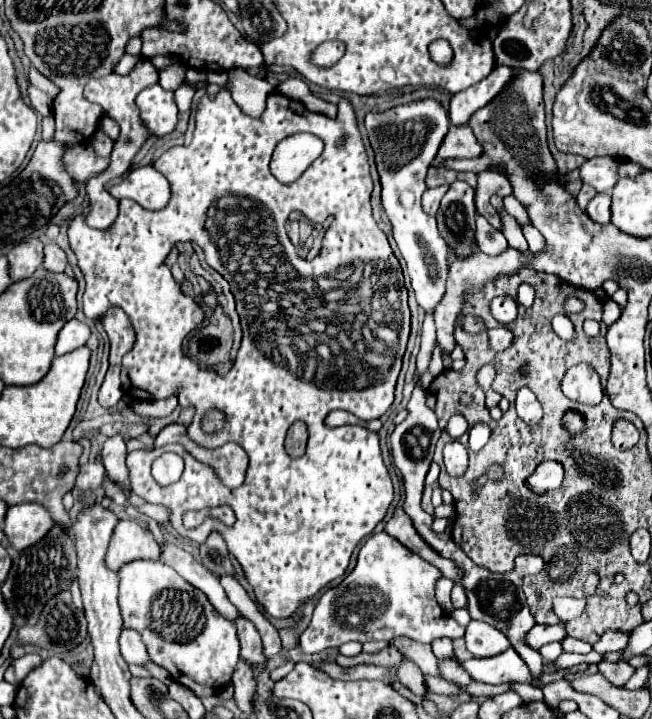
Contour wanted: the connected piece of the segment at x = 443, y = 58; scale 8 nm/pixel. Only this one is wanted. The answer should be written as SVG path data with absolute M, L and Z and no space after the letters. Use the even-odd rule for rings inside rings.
M439 40L435 46L431 46L431 56L439 64L447 64L453 58L453 50L451 50L451 46L449 46L447 40Z

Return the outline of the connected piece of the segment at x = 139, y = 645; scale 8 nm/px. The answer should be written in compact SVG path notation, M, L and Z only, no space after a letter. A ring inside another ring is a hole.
M123 628L121 638L119 638L119 646L121 646L121 654L123 654L127 664L145 666L147 662L151 662L149 652L147 652L147 648L145 648L145 644L137 632Z

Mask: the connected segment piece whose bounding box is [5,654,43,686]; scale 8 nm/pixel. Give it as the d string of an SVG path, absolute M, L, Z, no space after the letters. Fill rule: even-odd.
M25 654L23 658L15 660L15 662L9 666L9 670L5 672L5 680L7 680L9 684L13 684L13 686L19 686L19 684L23 682L23 678L25 678L33 668L37 668L37 666L41 666L41 664L43 664L43 658L41 658L39 654Z

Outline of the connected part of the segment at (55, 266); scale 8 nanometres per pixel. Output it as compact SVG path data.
M45 244L45 262L43 268L49 272L63 272L67 266L67 256L57 244Z

